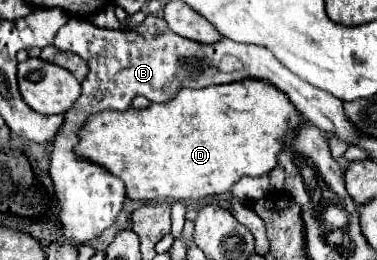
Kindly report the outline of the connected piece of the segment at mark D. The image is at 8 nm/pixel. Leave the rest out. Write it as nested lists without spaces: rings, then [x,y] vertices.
[[[244,79],[240,83],[228,83],[224,87],[206,87],[206,89],[196,89],[196,91],[184,89],[172,101],[168,101],[168,103],[150,103],[150,107],[140,109],[140,111],[130,107],[130,111],[124,111],[124,113],[106,111],[106,113],[100,113],[100,115],[92,115],[92,119],[88,119],[88,123],[84,125],[84,131],[80,131],[80,143],[76,147],[76,153],[84,159],[92,159],[96,163],[102,163],[110,173],[120,177],[126,183],[126,195],[130,199],[140,199],[140,201],[160,201],[160,199],[188,201],[190,199],[190,201],[198,201],[198,199],[204,199],[208,195],[228,193],[242,177],[262,177],[262,175],[268,175],[272,169],[276,169],[280,165],[278,155],[284,149],[286,139],[296,133],[302,119],[304,117],[296,111],[292,101],[288,101],[288,97],[282,91],[278,91],[278,87],[274,87],[268,81]]]

